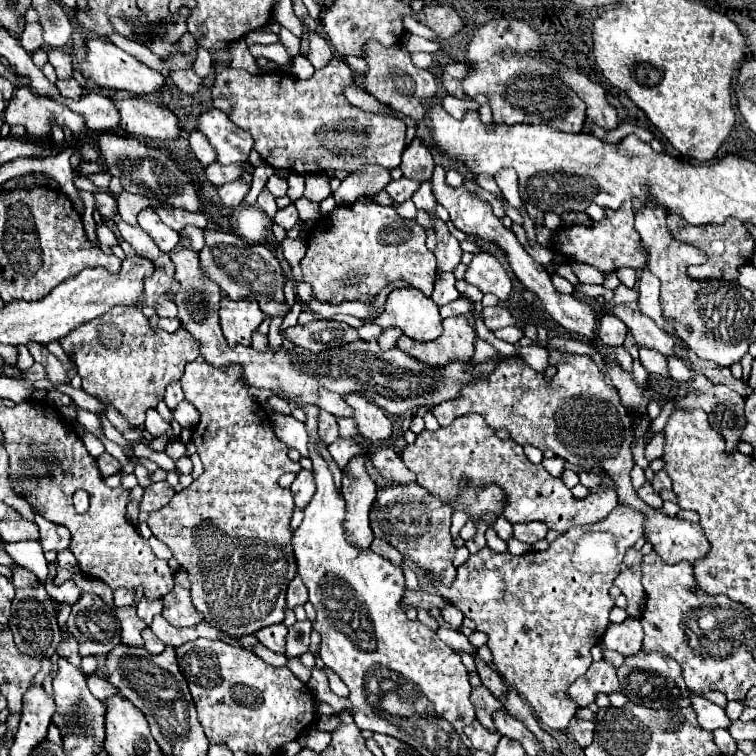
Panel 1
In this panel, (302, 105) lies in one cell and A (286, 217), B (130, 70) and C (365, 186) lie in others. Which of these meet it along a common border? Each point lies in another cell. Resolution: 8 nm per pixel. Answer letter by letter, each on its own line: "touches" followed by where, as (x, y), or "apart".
A: apart
B: apart
C: touches (371, 163)

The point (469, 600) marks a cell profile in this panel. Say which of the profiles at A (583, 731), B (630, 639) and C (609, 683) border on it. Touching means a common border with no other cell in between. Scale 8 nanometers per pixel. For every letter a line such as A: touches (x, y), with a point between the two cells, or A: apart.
A: touches (568, 723)
B: touches (603, 634)
C: touches (574, 682)

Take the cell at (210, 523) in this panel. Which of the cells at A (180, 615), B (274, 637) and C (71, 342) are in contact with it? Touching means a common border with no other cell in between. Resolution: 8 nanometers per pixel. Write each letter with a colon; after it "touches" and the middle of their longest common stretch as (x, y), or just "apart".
A: touches (190, 594)
B: touches (268, 626)
C: touches (187, 365)

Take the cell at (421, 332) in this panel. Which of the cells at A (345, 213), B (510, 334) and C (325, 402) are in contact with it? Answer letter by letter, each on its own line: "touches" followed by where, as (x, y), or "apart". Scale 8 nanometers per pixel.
A: touches (420, 290)
B: apart
C: apart

